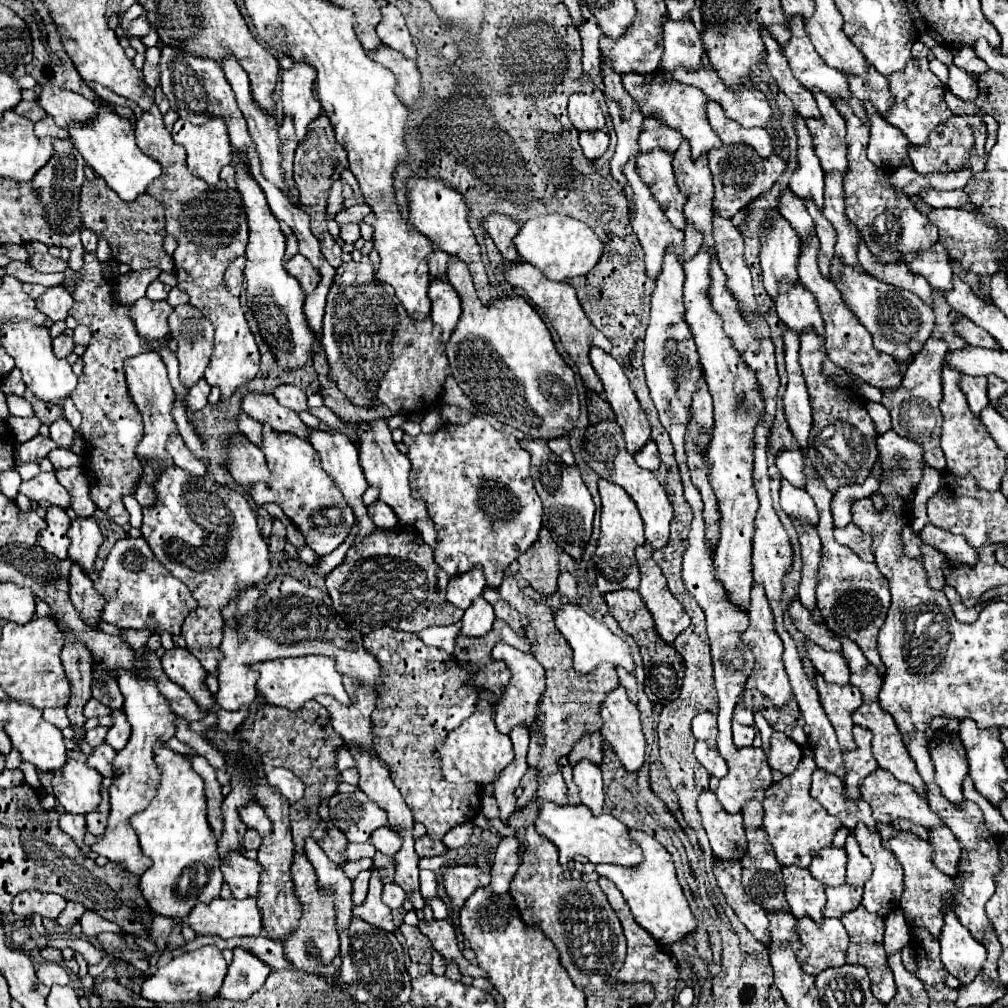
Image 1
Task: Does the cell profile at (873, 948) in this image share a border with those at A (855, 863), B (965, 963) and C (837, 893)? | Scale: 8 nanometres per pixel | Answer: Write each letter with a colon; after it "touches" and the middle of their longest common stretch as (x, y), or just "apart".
A: apart
B: apart
C: touches (850, 910)

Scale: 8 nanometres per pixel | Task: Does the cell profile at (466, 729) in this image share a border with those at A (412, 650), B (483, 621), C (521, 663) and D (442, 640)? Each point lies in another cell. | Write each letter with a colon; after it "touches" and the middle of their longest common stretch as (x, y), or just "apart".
A: touches (438, 757)
B: apart
C: touches (495, 724)
D: apart

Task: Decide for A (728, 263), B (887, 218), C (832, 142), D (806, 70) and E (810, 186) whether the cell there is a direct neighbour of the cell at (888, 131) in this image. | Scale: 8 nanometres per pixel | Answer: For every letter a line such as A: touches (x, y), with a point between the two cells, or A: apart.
A: apart
B: touches (866, 151)
C: apart
D: touches (865, 113)
E: apart

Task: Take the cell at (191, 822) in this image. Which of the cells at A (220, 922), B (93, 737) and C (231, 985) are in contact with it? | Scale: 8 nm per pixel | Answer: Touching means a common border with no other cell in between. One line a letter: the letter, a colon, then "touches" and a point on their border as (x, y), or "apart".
A: touches (201, 903)
B: apart
C: apart

